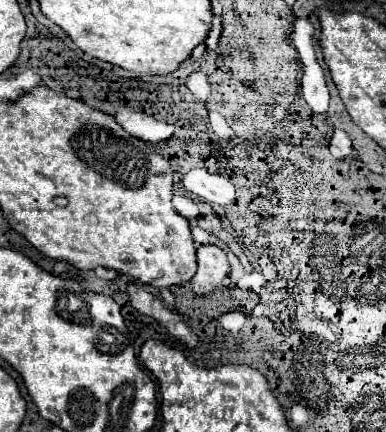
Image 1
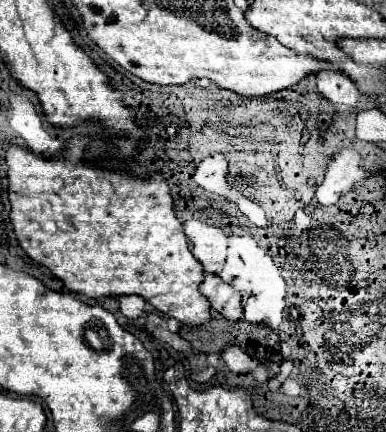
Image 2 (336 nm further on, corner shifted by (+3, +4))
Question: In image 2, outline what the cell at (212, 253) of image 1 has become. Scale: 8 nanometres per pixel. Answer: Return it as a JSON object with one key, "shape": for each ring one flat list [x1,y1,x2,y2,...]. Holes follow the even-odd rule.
{"shape":[[207,275,205,281,199,287,201,295,207,297,213,311,223,315,229,321,241,321,243,307,241,307,241,295,231,285,223,283,217,275]]}

